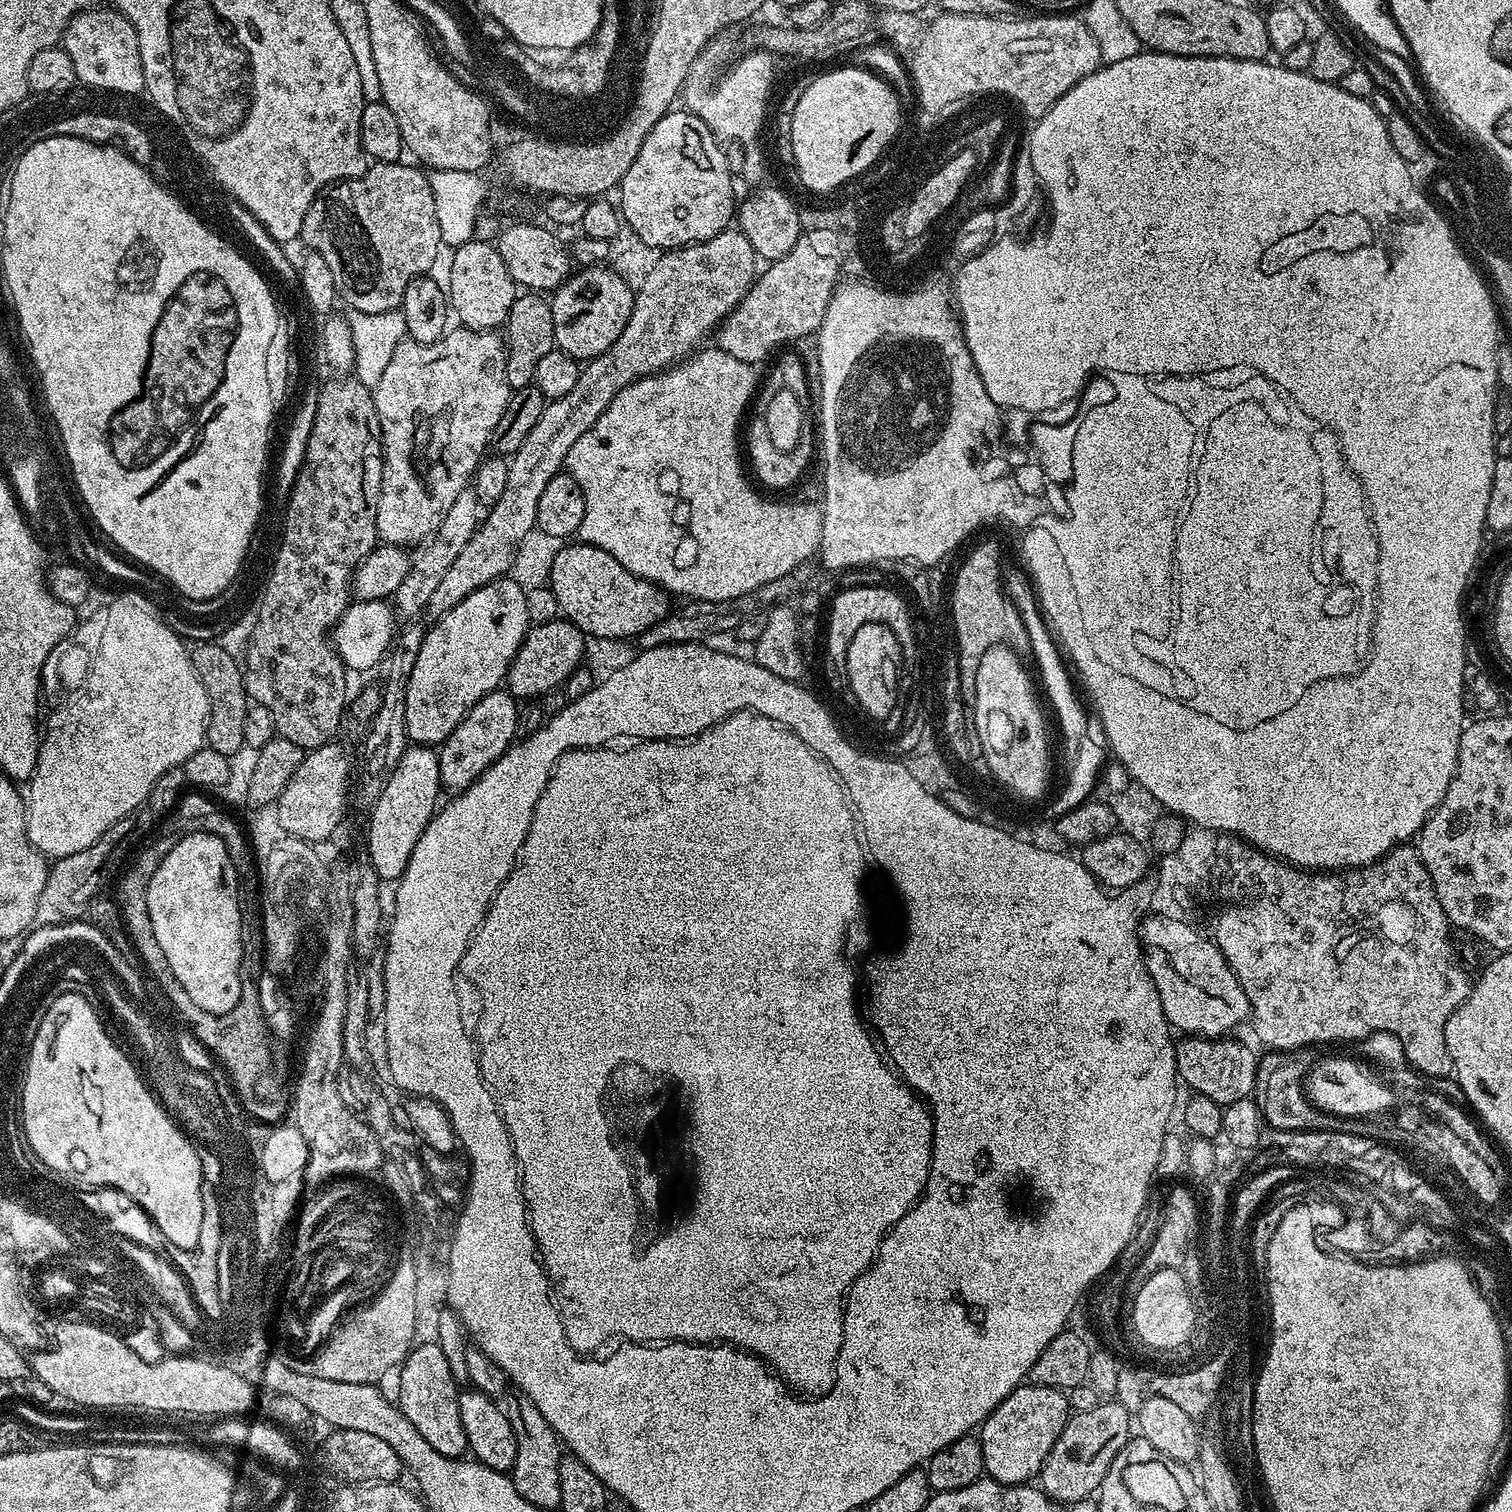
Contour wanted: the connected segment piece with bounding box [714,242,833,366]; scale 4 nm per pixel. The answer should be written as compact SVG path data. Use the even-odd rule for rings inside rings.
M794 242L794 250L790 250L790 254L786 254L780 260L771 261L771 263L769 263L767 265L767 267L765 267L765 268L768 268L768 269L766 269L765 272L764 272L764 269L763 269L763 271L761 271L759 273L759 275L757 275L756 279L752 281L752 289L750 291L748 291L747 294L745 294L745 296L738 302L738 306L733 310L732 313L730 313L730 315L728 317L725 318L725 320L723 320L723 322L720 323L720 327L716 329L716 331L714 333L714 341L716 340L715 347L717 349L719 349L719 351L721 351L721 352L725 352L726 354L730 354L730 358L738 358L738 362L746 362L747 364L750 364L750 365L753 365L753 366L760 366L760 363L762 363L763 360L766 359L768 355L769 356L768 356L767 360L777 350L783 349L785 346L791 345L791 344L788 344L788 343L791 342L791 340L800 340L800 339L803 338L803 336L810 335L811 332L812 332L812 335L816 334L816 333L819 333L820 324L822 323L822 321L824 321L824 315L826 314L826 310L830 306L830 300L832 298L832 295L830 295L829 292L820 292L820 290L818 290L818 288L822 288L822 286L824 286L824 288L828 288L828 282L830 282L830 278L833 278L833 276L828 276L828 272L824 272L824 270L822 270L822 272L816 272L816 274L814 274L814 276L810 276L810 274L808 274L808 276L806 276L806 274L802 274L802 264L804 264L804 262L802 262L802 244L799 244L798 242ZM808 278L816 278L816 280L818 280L818 282L816 282L816 284L814 284L814 286L816 286L816 290L818 290L818 292L816 292L816 290L810 290L810 286L812 286L812 284L810 284L810 280L808 280Z

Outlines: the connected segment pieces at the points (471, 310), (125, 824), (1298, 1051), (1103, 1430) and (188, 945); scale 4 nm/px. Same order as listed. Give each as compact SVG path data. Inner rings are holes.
M480 238L468 240L451 254L452 265L448 268L446 295L451 311L461 325L473 328L475 332L496 330L507 321L510 306L518 295L518 286L512 280L506 262L500 257L500 249L495 243L487 244Z
M134 811L126 818L114 822L114 826L110 826L110 830L106 830L106 834L98 838L98 842L86 846L86 850L78 850L78 854L59 857L48 869L43 903L49 904L60 915L57 917L97 927L114 947L127 949L130 941L127 932L124 931L124 922L120 919L120 910L116 907L112 887L114 877L129 859L128 851L151 830L152 819L154 816L151 811Z
M1294 1048L1291 1050L1268 1050L1256 1062L1256 1091L1254 1099L1258 1110L1266 1118L1270 1126L1289 1134L1315 1132L1327 1129L1329 1117L1316 1107L1316 1103L1309 1098L1306 1081L1308 1071L1314 1063L1313 1049Z
M1108 1398L1094 1406L1094 1410L1069 1415L1038 1477L1040 1491L1057 1504L1067 1506L1099 1493L1100 1484L1106 1478L1106 1470L1110 1470L1110 1462L1114 1462L1118 1450L1128 1444L1134 1432L1133 1413L1131 1416L1127 1406L1118 1401Z
M189 832L181 835L162 858L158 870L154 870L152 893L152 926L154 935L160 936L158 946L166 954L166 962L182 982L182 990L190 994L193 1004L202 1006L217 1018L234 1013L235 1002L241 991L242 977L239 966L242 962L241 921L239 920L238 896L241 889L236 883L235 868L231 864L232 852L223 844L222 838L206 832Z

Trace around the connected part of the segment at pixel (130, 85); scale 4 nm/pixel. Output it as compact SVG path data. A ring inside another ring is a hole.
M97 6L78 13L66 26L62 47L70 54L74 74L81 85L91 81L92 84L131 91L144 79L138 34L129 20L111 6Z

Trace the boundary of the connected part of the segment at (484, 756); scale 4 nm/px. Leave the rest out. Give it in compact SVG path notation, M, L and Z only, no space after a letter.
M497 690L478 698L472 709L454 726L454 730L438 748L438 774L445 793L459 794L469 788L495 760L511 748L518 736L518 701L511 692Z

